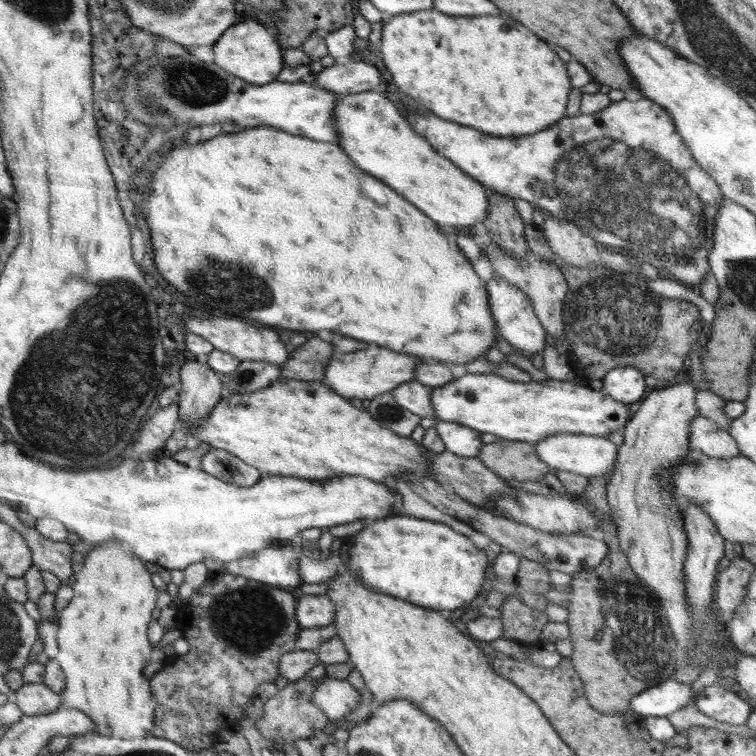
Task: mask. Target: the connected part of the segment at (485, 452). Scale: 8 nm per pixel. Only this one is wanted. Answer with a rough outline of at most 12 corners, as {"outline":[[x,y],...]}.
{"outline":[[500,439],[478,458],[503,479],[538,481],[557,469],[533,443]]}

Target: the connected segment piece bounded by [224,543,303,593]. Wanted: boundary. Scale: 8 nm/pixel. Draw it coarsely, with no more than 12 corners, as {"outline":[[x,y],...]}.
{"outline":[[289,543],[224,563],[226,573],[297,593],[298,553]]}

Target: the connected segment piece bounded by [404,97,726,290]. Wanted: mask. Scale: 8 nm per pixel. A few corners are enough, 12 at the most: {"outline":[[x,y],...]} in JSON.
{"outline":[[644,97],[496,137],[416,134],[696,289],[726,199]]}

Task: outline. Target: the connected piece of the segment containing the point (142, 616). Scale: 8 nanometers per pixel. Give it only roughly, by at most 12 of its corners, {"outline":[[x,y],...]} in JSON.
{"outline":[[120,542],[87,552],[60,611],[61,706],[150,738],[142,670],[158,590]]}

